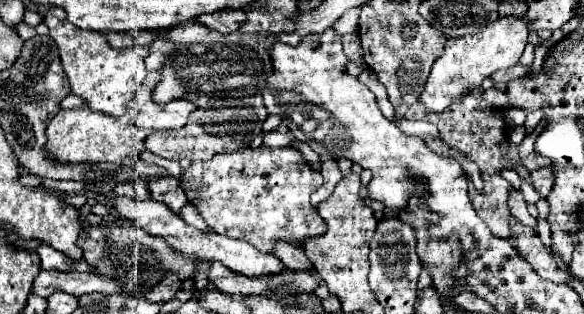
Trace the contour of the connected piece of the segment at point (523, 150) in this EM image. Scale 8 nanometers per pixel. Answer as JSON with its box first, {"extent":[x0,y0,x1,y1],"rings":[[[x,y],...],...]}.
{"extent":[518,120,550,172],"rings":[[[542,120],[542,122],[536,126],[536,130],[534,130],[530,136],[526,136],[526,138],[522,140],[522,144],[518,146],[518,148],[520,148],[520,162],[522,162],[522,166],[524,166],[528,172],[534,172],[534,170],[544,168],[544,166],[550,164],[550,160],[542,158],[542,156],[538,156],[538,154],[534,152],[534,142],[536,142],[536,138],[538,138],[538,132],[542,132],[542,124],[546,124],[546,122]]]}

